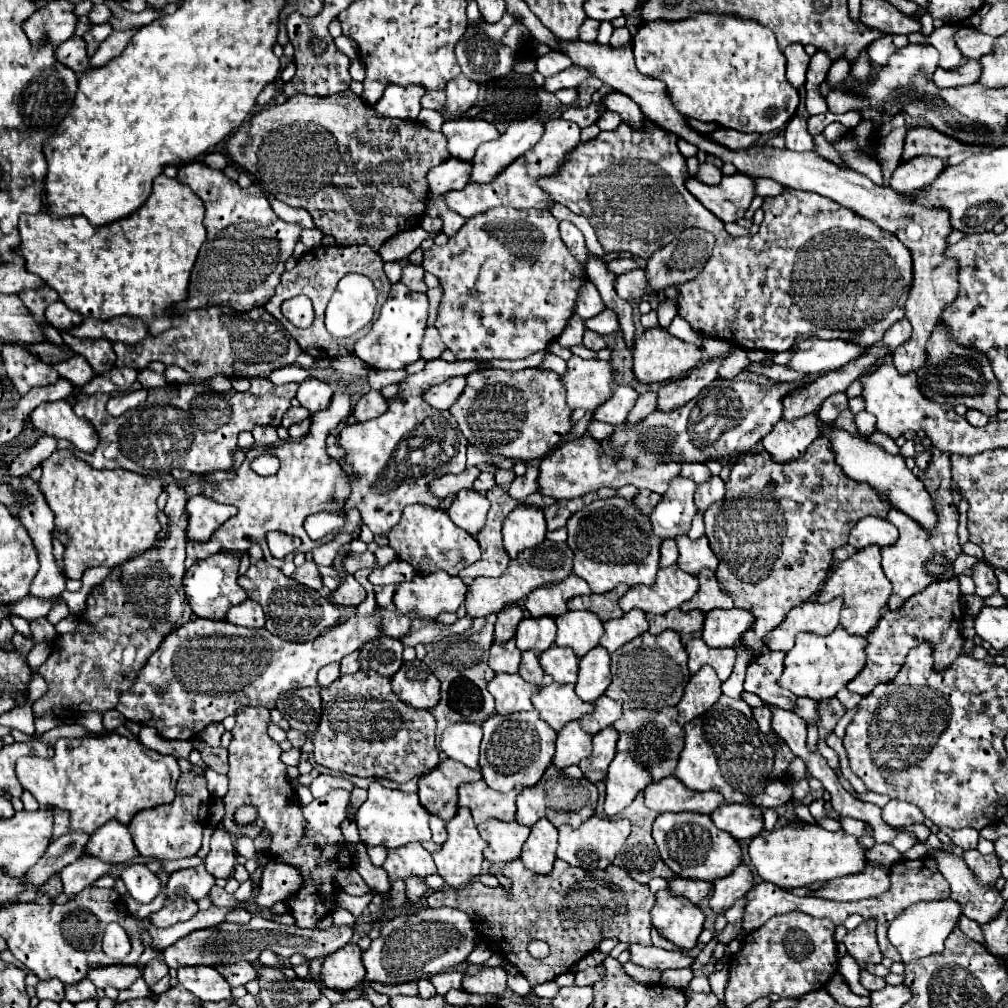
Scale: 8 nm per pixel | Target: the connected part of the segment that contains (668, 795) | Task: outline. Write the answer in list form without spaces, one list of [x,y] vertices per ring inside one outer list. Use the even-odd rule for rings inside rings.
[[[668,776],[644,788],[644,802],[650,810],[656,810],[656,812],[690,810],[690,812],[710,814],[714,812],[714,808],[722,806],[724,796],[720,796],[714,790],[694,792],[686,788],[676,776]]]

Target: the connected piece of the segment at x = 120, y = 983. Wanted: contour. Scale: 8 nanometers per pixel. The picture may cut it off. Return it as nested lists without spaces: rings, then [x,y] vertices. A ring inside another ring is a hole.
[[[112,964],[112,966],[102,966],[94,968],[88,972],[88,978],[96,984],[96,988],[116,988],[124,990],[130,988],[130,984],[142,976],[142,970],[136,966],[124,966],[124,964]]]

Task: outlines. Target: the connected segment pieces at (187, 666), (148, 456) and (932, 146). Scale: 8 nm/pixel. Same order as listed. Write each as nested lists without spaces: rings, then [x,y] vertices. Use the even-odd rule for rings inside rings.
[[[376,606],[370,616],[352,616],[346,622],[330,628],[330,632],[318,636],[310,642],[288,642],[278,636],[272,636],[268,630],[246,630],[238,628],[226,620],[212,622],[206,618],[194,618],[184,626],[170,632],[160,648],[148,658],[146,666],[138,676],[138,684],[130,688],[132,694],[122,694],[116,710],[132,722],[148,724],[158,728],[166,738],[188,738],[198,736],[208,724],[222,722],[228,714],[234,714],[240,706],[264,706],[274,708],[276,700],[298,688],[316,686],[316,674],[322,666],[330,662],[340,662],[344,656],[362,648],[362,644],[378,638],[382,634],[382,612],[386,608]],[[156,688],[162,688],[164,694],[156,696]]]
[[[252,378],[252,384],[250,384],[250,388],[248,388],[246,392],[234,392],[234,390],[216,392],[216,390],[212,390],[212,388],[208,388],[208,386],[202,386],[202,384],[166,384],[166,386],[162,386],[162,388],[150,388],[150,390],[148,390],[146,406],[138,406],[138,408],[134,408],[134,410],[128,410],[126,414],[122,414],[122,416],[118,416],[118,418],[110,416],[108,410],[106,410],[106,402],[110,400],[110,396],[86,396],[86,394],[78,394],[78,396],[76,396],[76,402],[74,402],[74,412],[76,412],[78,416],[86,418],[86,420],[92,424],[92,428],[96,430],[96,434],[98,434],[98,446],[96,446],[96,450],[94,450],[92,454],[86,454],[86,452],[78,450],[78,456],[80,456],[80,460],[88,462],[88,464],[94,466],[94,468],[126,468],[126,470],[138,472],[138,474],[142,474],[142,476],[150,476],[152,470],[154,470],[154,472],[166,474],[166,472],[172,470],[172,468],[184,468],[184,470],[190,470],[190,472],[194,472],[194,474],[204,474],[204,472],[212,472],[212,470],[228,470],[228,468],[232,468],[232,464],[234,464],[232,454],[238,450],[238,434],[244,432],[244,430],[252,430],[256,424],[272,424],[272,422],[276,422],[276,426],[280,426],[280,420],[282,420],[284,412],[290,408],[290,400],[296,396],[296,390],[298,390],[298,384],[286,384],[286,386],[276,388],[276,386],[272,386],[272,382],[270,382],[268,378]]]
[[[912,128],[904,140],[902,160],[910,160],[922,154],[930,154],[930,156],[938,156],[946,160],[948,156],[962,150],[980,150],[980,148],[966,148],[966,144],[950,136],[942,136],[942,132],[934,128]]]

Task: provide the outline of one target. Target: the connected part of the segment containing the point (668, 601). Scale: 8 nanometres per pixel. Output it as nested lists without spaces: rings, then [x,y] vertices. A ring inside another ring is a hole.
[[[676,564],[658,570],[654,586],[632,586],[622,598],[620,608],[624,612],[640,608],[648,614],[666,614],[678,608],[682,602],[690,600],[698,592],[698,578],[680,570]]]

